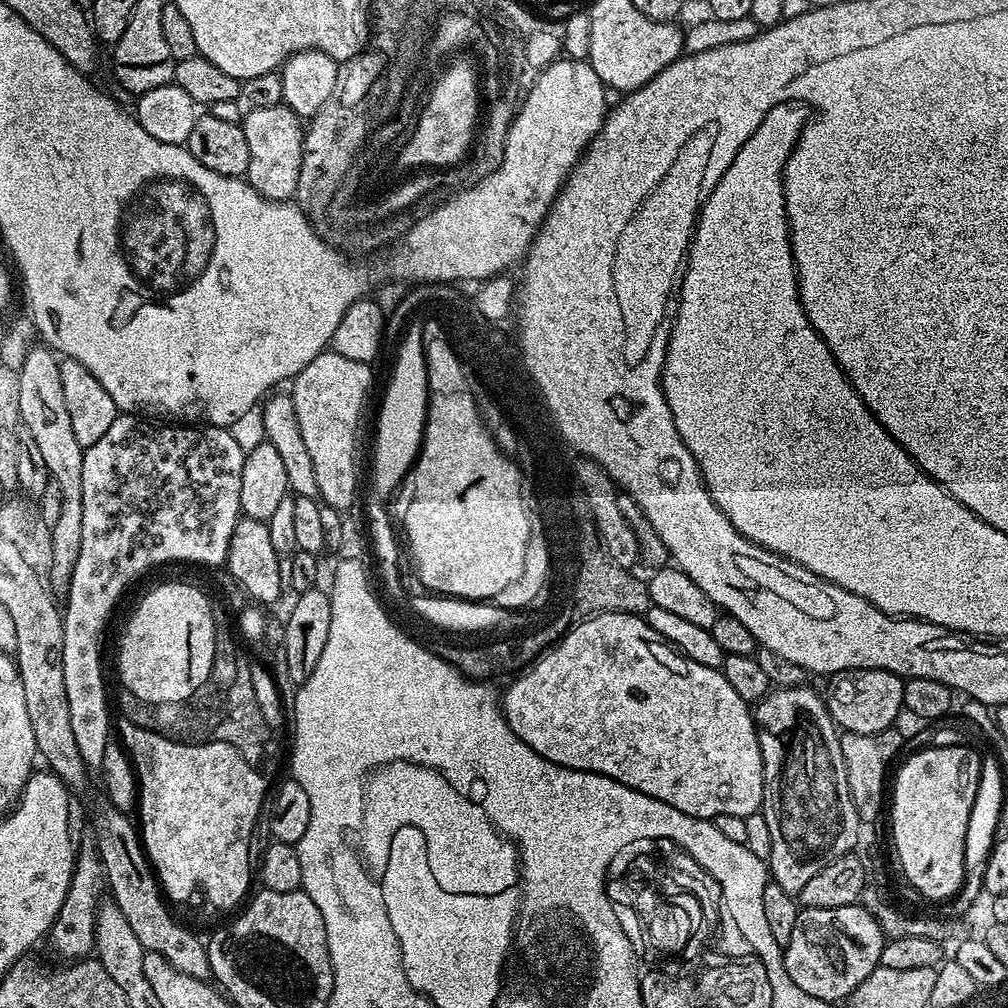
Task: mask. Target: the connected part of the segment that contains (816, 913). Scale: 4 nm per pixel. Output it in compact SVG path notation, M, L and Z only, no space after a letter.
M863 903L833 908L801 907L790 942L783 945L786 974L810 998L822 998L835 1005L839 1000L847 1001L855 988L880 967L885 943L884 931Z

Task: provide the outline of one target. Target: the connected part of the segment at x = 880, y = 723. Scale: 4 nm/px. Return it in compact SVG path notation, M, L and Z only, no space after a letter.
M855 668L837 672L826 691L828 712L837 729L854 734L878 734L897 723L904 708L904 680L886 670Z

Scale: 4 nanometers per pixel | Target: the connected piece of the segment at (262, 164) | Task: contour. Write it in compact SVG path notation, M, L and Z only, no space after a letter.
M283 103L265 108L249 107L242 116L246 146L250 146L250 166L246 177L248 185L266 200L287 201L295 197L298 170L302 166L304 129L301 117Z

